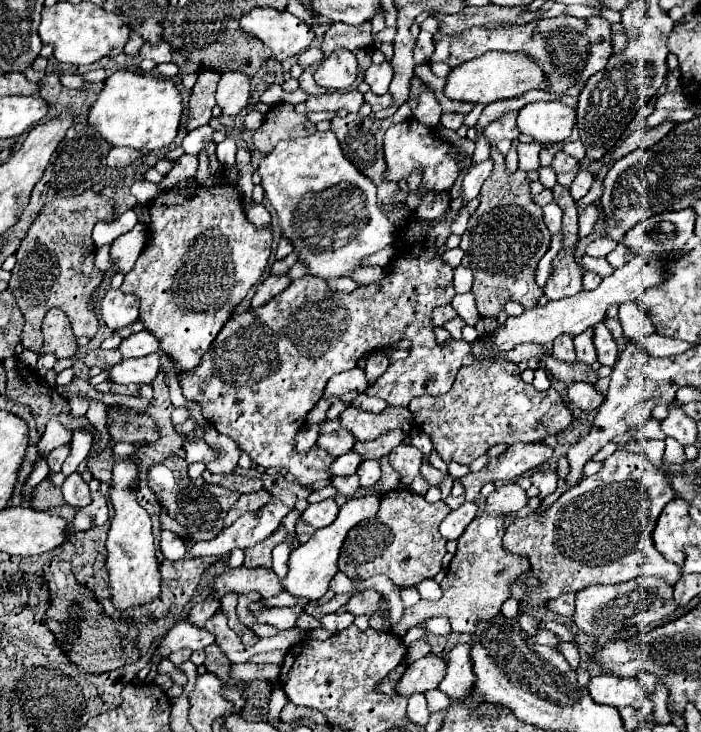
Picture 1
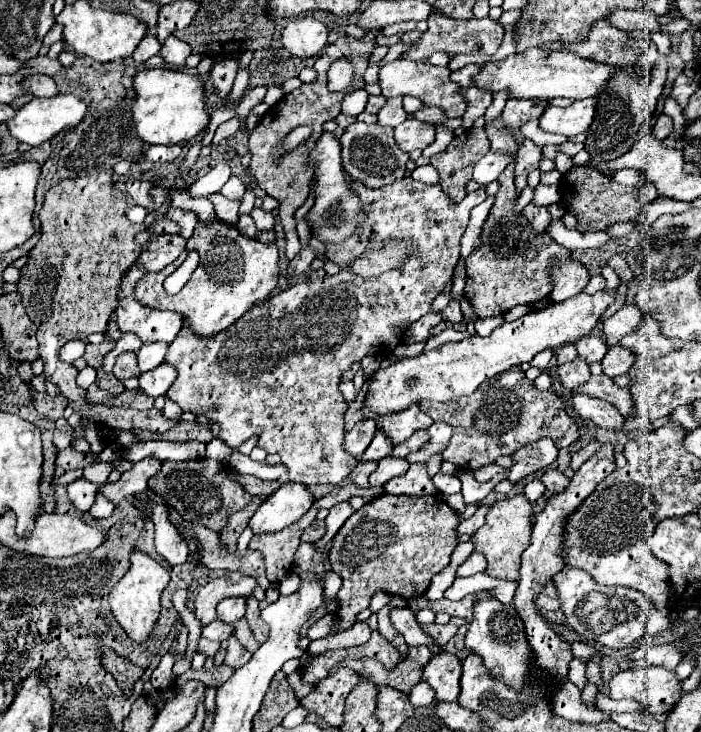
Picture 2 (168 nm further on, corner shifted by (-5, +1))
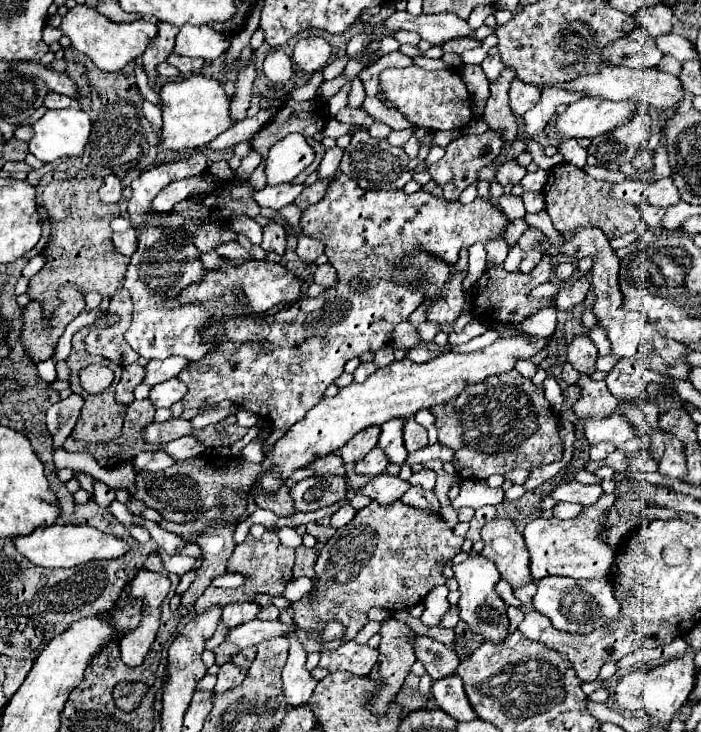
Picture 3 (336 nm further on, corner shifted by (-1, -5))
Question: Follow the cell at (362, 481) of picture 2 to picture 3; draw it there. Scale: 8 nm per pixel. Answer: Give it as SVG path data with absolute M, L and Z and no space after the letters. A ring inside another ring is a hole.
M375 447L371 453L365 455L363 461L359 461L359 463L355 465L355 471L361 473L361 475L381 475L381 473L385 471L387 463L389 463L389 461L387 461L387 455L383 453L383 449Z

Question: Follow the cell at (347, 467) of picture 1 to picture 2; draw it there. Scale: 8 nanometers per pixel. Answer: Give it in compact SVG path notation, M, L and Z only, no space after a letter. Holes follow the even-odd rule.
M375 433L371 445L365 449L365 453L359 457L359 461L379 461L379 459L387 457L387 453L391 453L391 449L393 449L393 445L387 443L383 433Z

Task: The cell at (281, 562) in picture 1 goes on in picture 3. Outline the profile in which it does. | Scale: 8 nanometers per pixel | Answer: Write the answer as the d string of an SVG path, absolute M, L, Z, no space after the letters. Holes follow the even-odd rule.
M291 635L287 639L291 643L291 651L289 651L287 665L283 667L283 691L289 707L295 707L311 699L317 679L313 679L311 673L305 669L305 659L307 659L305 649L299 643L295 643Z

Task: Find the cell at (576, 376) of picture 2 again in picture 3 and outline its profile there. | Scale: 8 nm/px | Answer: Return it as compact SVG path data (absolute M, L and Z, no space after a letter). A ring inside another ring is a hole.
M581 375L577 385L583 389L581 399L573 407L579 419L605 419L615 413L619 401L607 391L605 381L593 381L591 377Z

